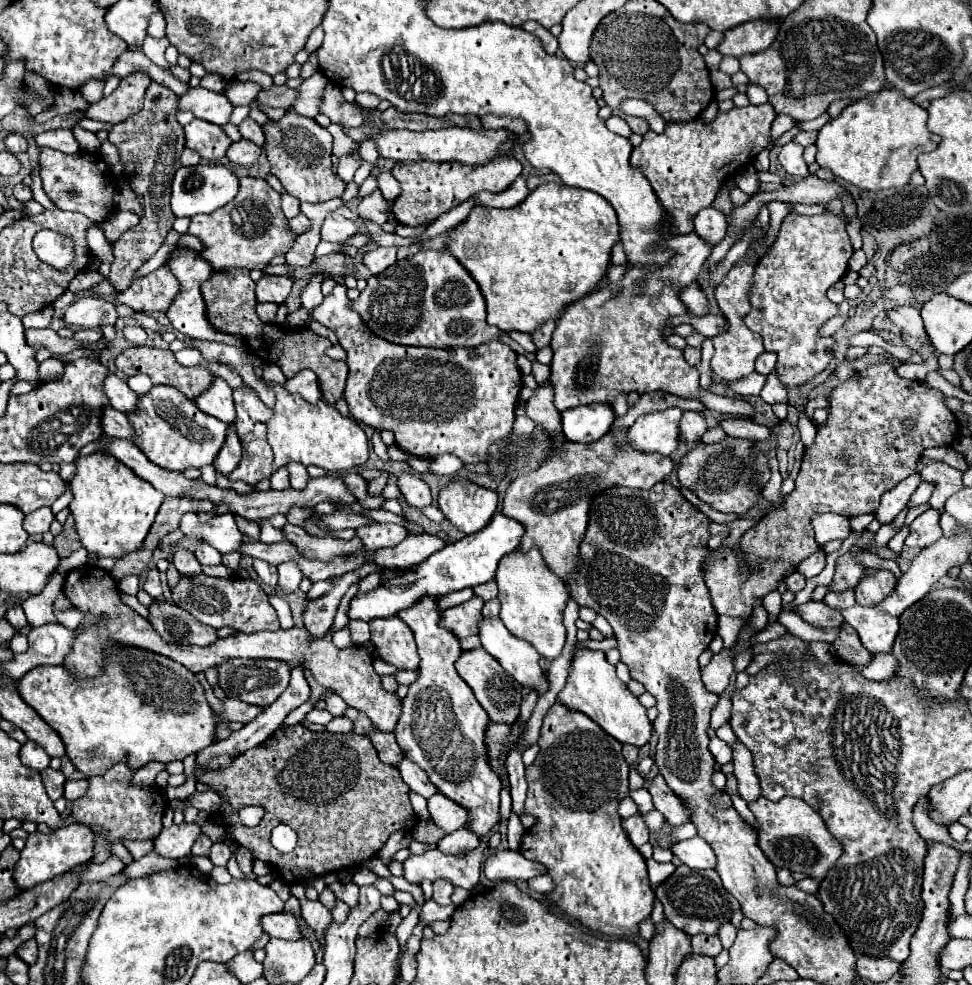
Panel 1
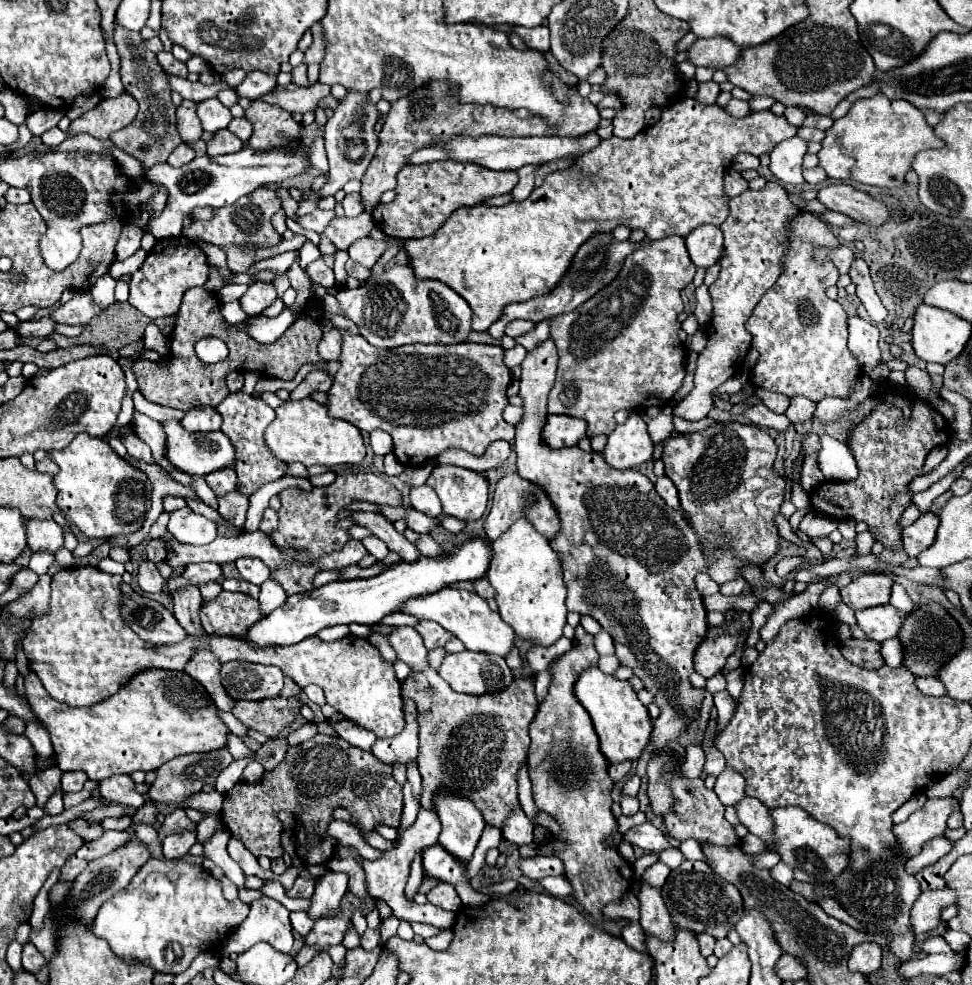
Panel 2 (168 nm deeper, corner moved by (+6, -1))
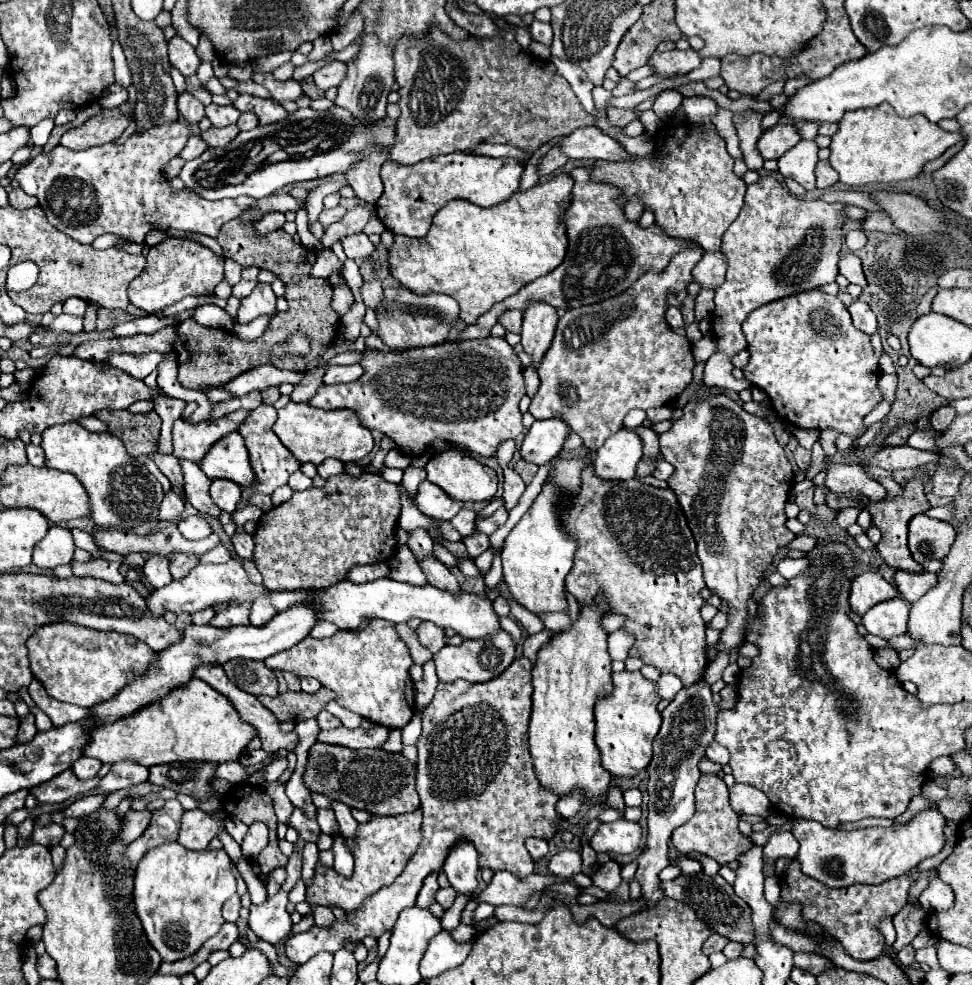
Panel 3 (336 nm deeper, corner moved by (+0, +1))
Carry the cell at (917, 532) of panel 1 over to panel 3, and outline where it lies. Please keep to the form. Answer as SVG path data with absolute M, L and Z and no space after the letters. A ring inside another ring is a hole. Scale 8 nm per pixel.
M918 514L910 520L908 546L912 558L918 564L924 564L926 560L934 558L942 560L950 552L954 540L956 540L956 530L950 522L928 518L926 514Z

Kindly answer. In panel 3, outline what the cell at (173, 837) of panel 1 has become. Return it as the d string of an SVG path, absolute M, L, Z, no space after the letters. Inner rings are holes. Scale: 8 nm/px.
M188 810L182 816L178 842L188 850L206 850L210 840L222 832L224 824L220 818L212 814L204 814L202 810Z

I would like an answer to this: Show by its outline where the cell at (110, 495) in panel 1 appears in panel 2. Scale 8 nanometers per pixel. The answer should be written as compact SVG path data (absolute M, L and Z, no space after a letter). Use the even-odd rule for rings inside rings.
M78 434L66 450L50 452L50 458L60 466L60 472L54 476L54 486L58 490L56 504L84 536L92 540L114 538L132 534L142 526L150 510L150 480L140 470L134 470L134 466L128 466L108 442Z

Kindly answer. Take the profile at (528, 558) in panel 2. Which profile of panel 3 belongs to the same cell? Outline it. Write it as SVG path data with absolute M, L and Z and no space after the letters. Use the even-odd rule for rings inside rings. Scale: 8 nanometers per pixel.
M592 454L588 456L556 456L552 470L542 486L542 492L530 506L530 510L520 518L520 522L508 534L504 548L502 548L502 568L504 568L504 582L512 592L514 600L528 608L532 614L540 612L566 612L564 600L564 578L568 576L576 540L566 536L560 526L560 506L568 502L580 490L580 474L592 462Z

